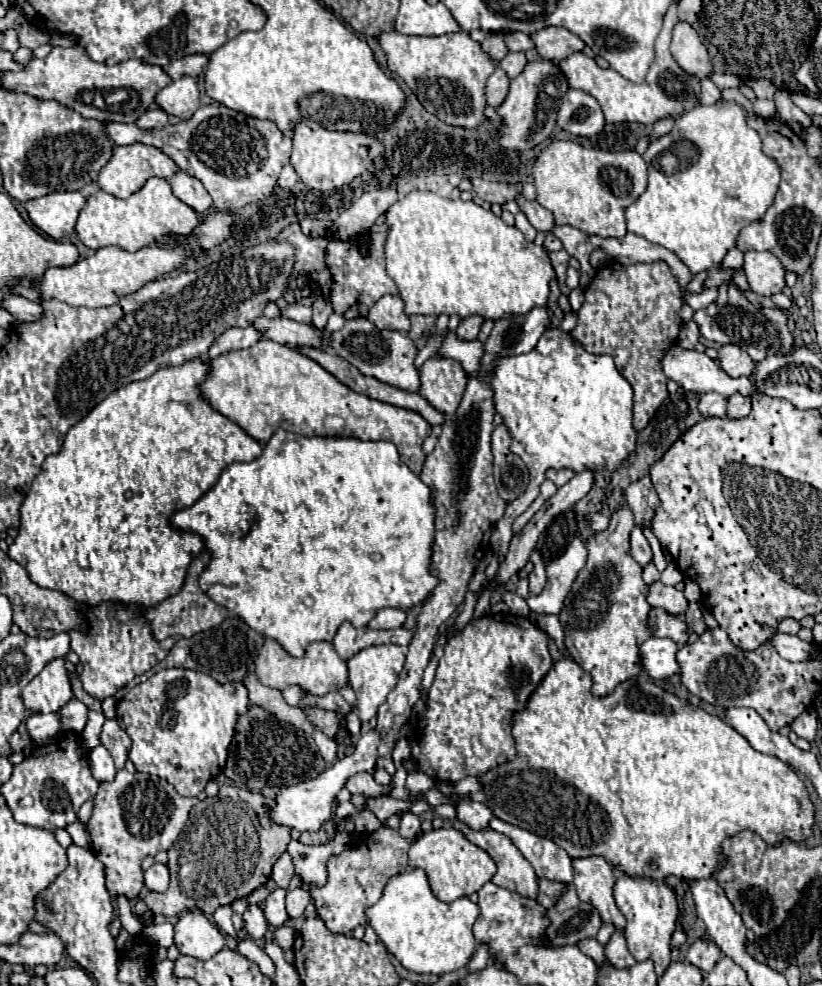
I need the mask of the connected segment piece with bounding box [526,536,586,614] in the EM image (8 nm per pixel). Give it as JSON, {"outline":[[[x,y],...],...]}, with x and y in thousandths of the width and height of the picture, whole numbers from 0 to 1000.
{"outline":[[[698,544],[689,554],[686,562],[681,562],[664,574],[664,584],[667,584],[664,596],[657,602],[645,604],[640,609],[642,617],[652,623],[679,623],[686,613],[686,606],[696,596],[703,578],[710,572],[713,572],[710,548],[708,544]]]}

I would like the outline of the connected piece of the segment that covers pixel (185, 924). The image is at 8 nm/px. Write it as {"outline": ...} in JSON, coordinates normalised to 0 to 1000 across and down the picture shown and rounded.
{"outline":[[[224,925],[214,935],[212,957],[219,968],[253,974],[275,959],[275,951],[246,925]]]}

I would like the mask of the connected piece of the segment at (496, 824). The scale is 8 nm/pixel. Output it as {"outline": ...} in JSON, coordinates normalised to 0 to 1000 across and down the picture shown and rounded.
{"outline":[[[606,830],[596,832],[596,840],[616,846],[623,852],[623,856],[647,876],[655,890],[667,890],[686,897],[696,895],[698,890],[696,870],[686,860],[679,860],[679,856],[674,856],[672,852],[664,852],[635,840],[625,840],[623,836],[616,836],[613,832],[606,832]]]}

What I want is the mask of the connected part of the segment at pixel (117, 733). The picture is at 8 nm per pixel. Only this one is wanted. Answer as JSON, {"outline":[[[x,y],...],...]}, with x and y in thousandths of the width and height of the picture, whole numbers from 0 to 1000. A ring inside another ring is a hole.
{"outline":[[[141,728],[127,732],[122,742],[122,755],[136,765],[141,779],[151,779],[158,761],[158,746],[144,736]]]}

